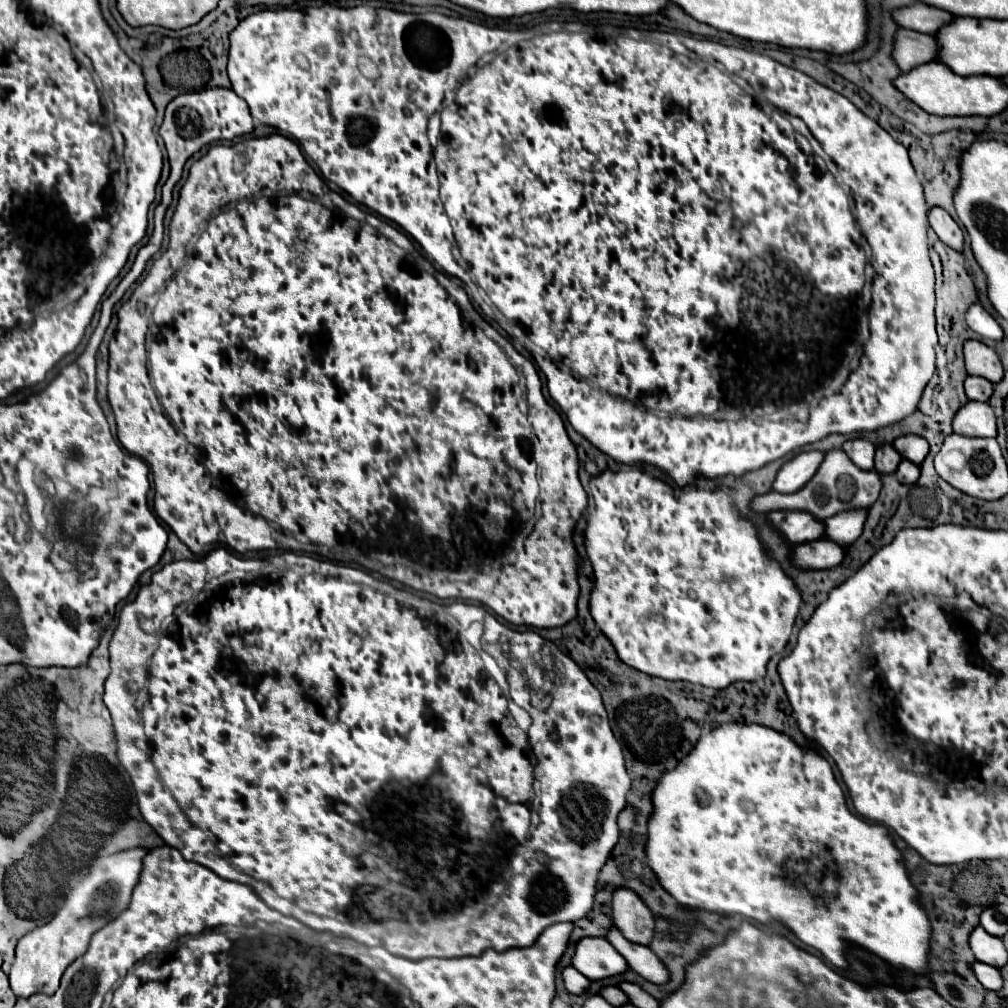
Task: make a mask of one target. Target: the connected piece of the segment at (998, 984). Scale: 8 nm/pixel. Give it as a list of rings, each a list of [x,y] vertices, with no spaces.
[[[976,961],[976,963],[972,965],[972,969],[974,969],[976,979],[982,983],[984,989],[988,989],[988,991],[998,991],[998,989],[1002,989],[1002,975],[1000,975],[998,969],[994,969],[992,965],[984,965],[984,963],[980,963],[980,961]]]

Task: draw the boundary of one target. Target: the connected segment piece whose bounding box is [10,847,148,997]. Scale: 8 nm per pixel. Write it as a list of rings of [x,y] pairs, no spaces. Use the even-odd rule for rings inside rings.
[[[138,847],[96,861],[90,873],[80,881],[80,885],[70,891],[66,903],[60,907],[54,919],[42,927],[32,929],[18,941],[16,961],[10,971],[10,987],[16,997],[30,997],[34,993],[56,993],[62,973],[76,957],[82,957],[88,951],[92,935],[106,923],[114,921],[130,905],[132,889],[138,883],[142,859],[146,853],[146,849]]]

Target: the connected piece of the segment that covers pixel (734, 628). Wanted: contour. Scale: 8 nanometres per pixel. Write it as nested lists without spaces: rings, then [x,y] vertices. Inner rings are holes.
[[[604,471],[600,477],[592,479],[590,489],[596,499],[596,513],[590,517],[588,527],[586,527],[586,547],[590,551],[590,561],[594,567],[594,589],[592,589],[592,599],[590,599],[590,613],[594,621],[598,623],[600,631],[612,641],[618,657],[652,677],[662,677],[668,681],[688,681],[688,683],[698,683],[704,687],[712,689],[722,689],[728,687],[734,681],[758,681],[766,673],[766,663],[768,659],[782,651],[792,635],[792,625],[796,621],[798,609],[800,609],[800,593],[796,585],[792,583],[790,577],[784,575],[782,567],[772,561],[762,545],[758,543],[756,529],[750,521],[742,519],[732,505],[730,497],[726,491],[702,491],[694,487],[674,487],[640,471]]]

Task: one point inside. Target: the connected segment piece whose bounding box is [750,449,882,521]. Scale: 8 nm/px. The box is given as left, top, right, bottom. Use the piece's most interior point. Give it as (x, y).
(838, 485)

